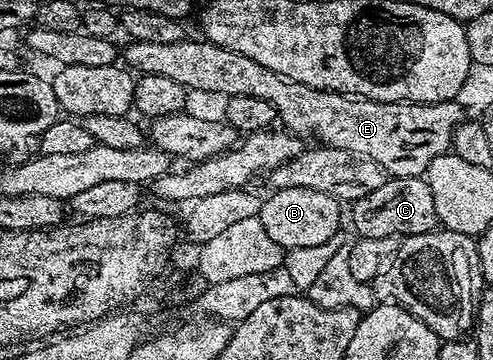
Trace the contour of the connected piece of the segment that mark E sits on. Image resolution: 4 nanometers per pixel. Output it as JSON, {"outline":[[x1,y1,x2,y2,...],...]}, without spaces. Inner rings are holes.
{"outline":[[186,39,179,43,143,43,130,40,129,46,123,49,123,61,130,70,138,74,167,75,167,79,175,79,187,91,198,89,201,93,222,93,228,99,235,95,255,95,259,99,267,99,271,107,275,107,277,121,288,132,302,138,314,137,314,142,331,149,351,151,360,157,375,159,379,167,385,169,389,177,420,177,439,155,450,152,453,144,453,132,463,120,461,109,456,100,443,103,415,103,414,101,367,101,363,97,347,97,343,93,307,87,298,81,287,79,267,67,263,63,255,63,255,59,247,59,247,55,239,55,235,51,227,51,215,43,204,39,192,41]]}

